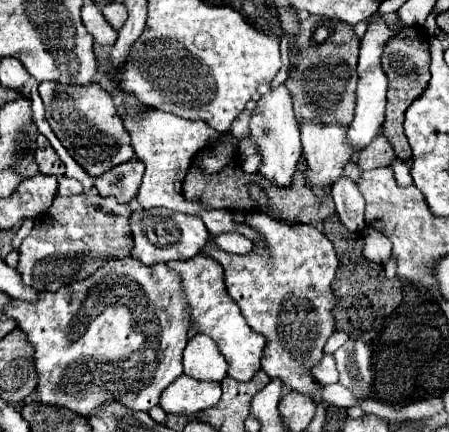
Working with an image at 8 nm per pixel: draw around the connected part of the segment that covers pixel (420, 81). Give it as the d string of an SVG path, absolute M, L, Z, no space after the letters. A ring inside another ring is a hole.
M408 28L404 30L398 38L390 40L384 48L384 58L382 58L382 68L384 74L388 76L388 104L386 104L386 118L382 126L382 136L392 144L396 158L400 160L410 160L410 144L406 142L404 134L404 112L406 108L424 94L428 82L430 82L430 50L428 50L428 36L420 28Z

